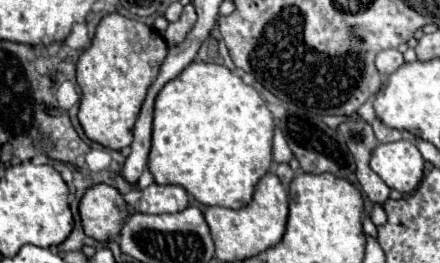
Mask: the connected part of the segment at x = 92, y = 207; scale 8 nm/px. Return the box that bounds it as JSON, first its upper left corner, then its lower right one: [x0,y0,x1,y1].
[80,184,128,242]

